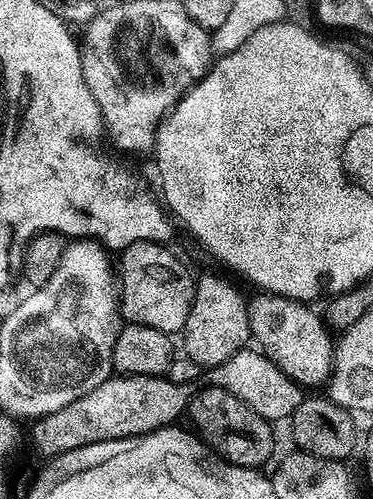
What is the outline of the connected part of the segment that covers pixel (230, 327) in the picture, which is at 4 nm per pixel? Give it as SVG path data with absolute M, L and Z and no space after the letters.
M209 273L206 277L196 278L194 302L191 303L190 315L187 316L185 328L184 356L195 359L202 367L221 364L230 359L240 349L250 344L249 336L249 306L235 286L221 277Z

